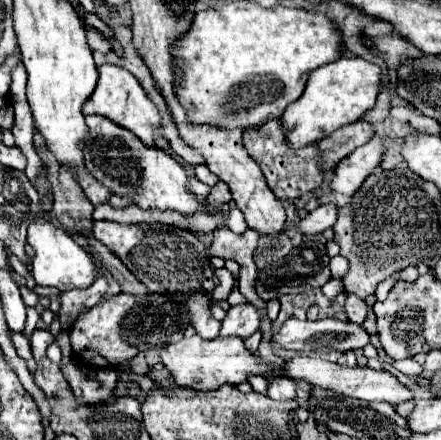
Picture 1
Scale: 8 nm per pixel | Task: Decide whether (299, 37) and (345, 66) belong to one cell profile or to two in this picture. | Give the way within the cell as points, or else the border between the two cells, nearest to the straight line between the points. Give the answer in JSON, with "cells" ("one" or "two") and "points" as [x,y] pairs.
{"cells":"two","points":[[305,78],[310,76],[310,73],[313,73],[316,69],[337,61],[345,54]]}

